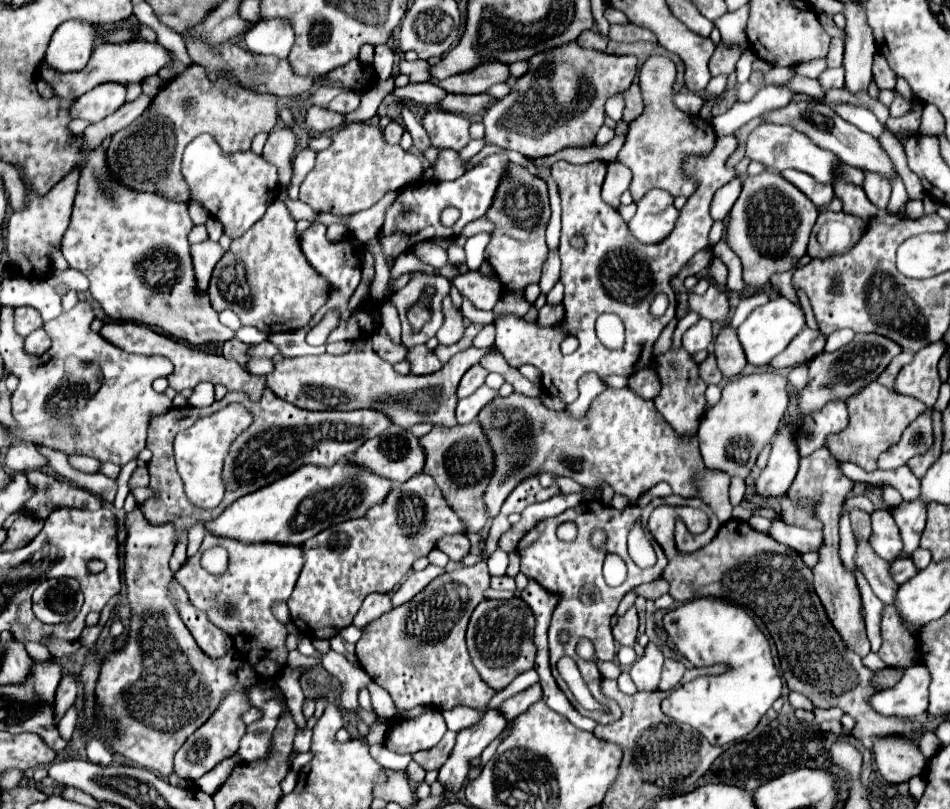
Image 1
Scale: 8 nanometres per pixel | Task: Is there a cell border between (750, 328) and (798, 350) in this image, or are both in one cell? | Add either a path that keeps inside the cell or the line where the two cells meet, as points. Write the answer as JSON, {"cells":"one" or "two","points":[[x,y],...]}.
{"cells":"two","points":[[769,364],[772,358],[783,352],[788,347],[788,344],[791,344],[791,341],[806,327]]}

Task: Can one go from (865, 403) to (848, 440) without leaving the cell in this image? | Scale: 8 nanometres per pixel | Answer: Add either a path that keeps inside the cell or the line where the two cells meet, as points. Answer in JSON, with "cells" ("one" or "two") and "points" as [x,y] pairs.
{"cells":"one","points":[[859,422]]}

